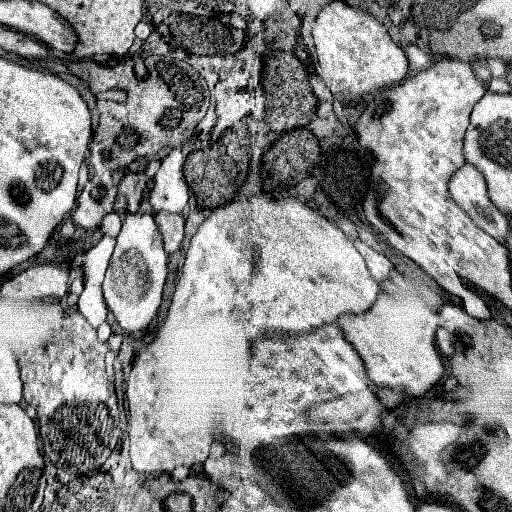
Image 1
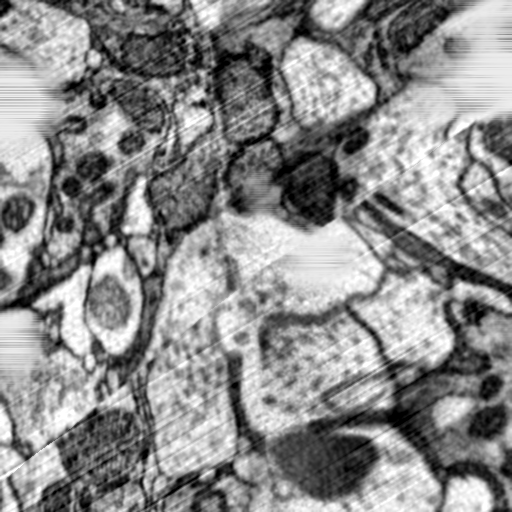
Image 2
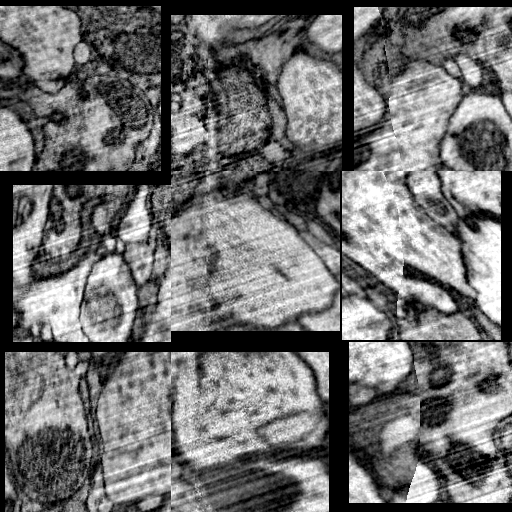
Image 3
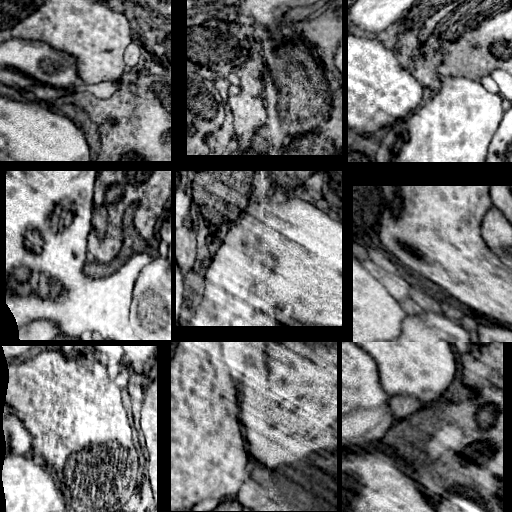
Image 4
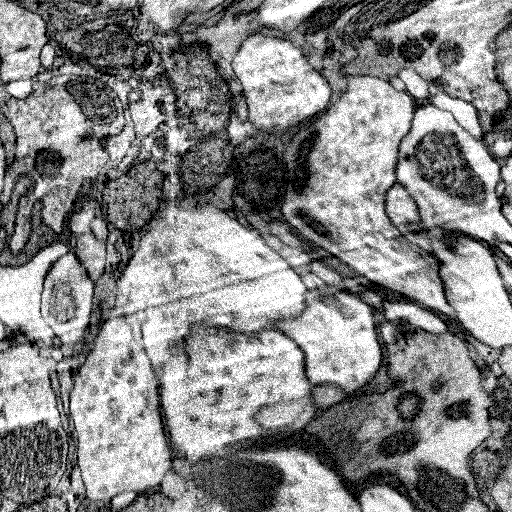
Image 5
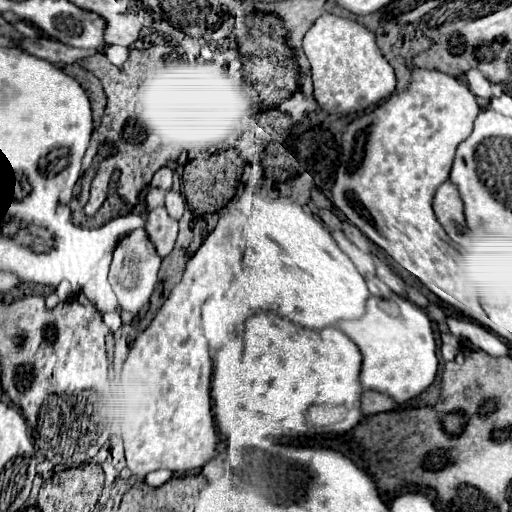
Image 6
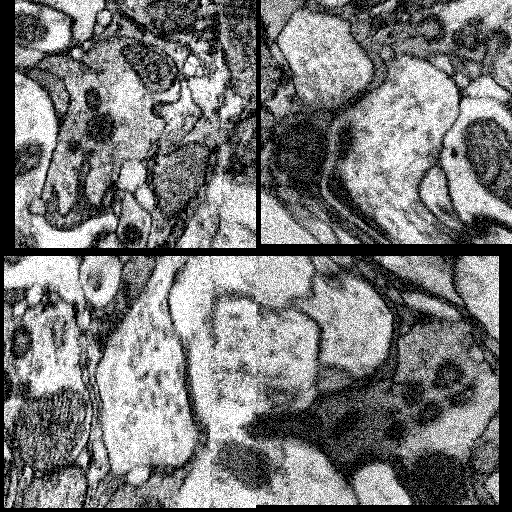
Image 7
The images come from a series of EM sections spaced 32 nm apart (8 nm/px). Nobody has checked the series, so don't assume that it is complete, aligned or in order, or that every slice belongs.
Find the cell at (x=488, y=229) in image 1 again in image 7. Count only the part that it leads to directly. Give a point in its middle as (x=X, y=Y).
(x=433, y=190)

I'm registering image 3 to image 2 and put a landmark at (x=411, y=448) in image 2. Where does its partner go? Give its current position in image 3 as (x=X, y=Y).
(x=360, y=467)

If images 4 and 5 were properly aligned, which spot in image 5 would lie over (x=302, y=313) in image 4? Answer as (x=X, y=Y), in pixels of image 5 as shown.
(x=213, y=319)

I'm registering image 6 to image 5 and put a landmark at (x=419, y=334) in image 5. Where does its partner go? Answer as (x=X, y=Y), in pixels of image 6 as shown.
(x=477, y=355)

